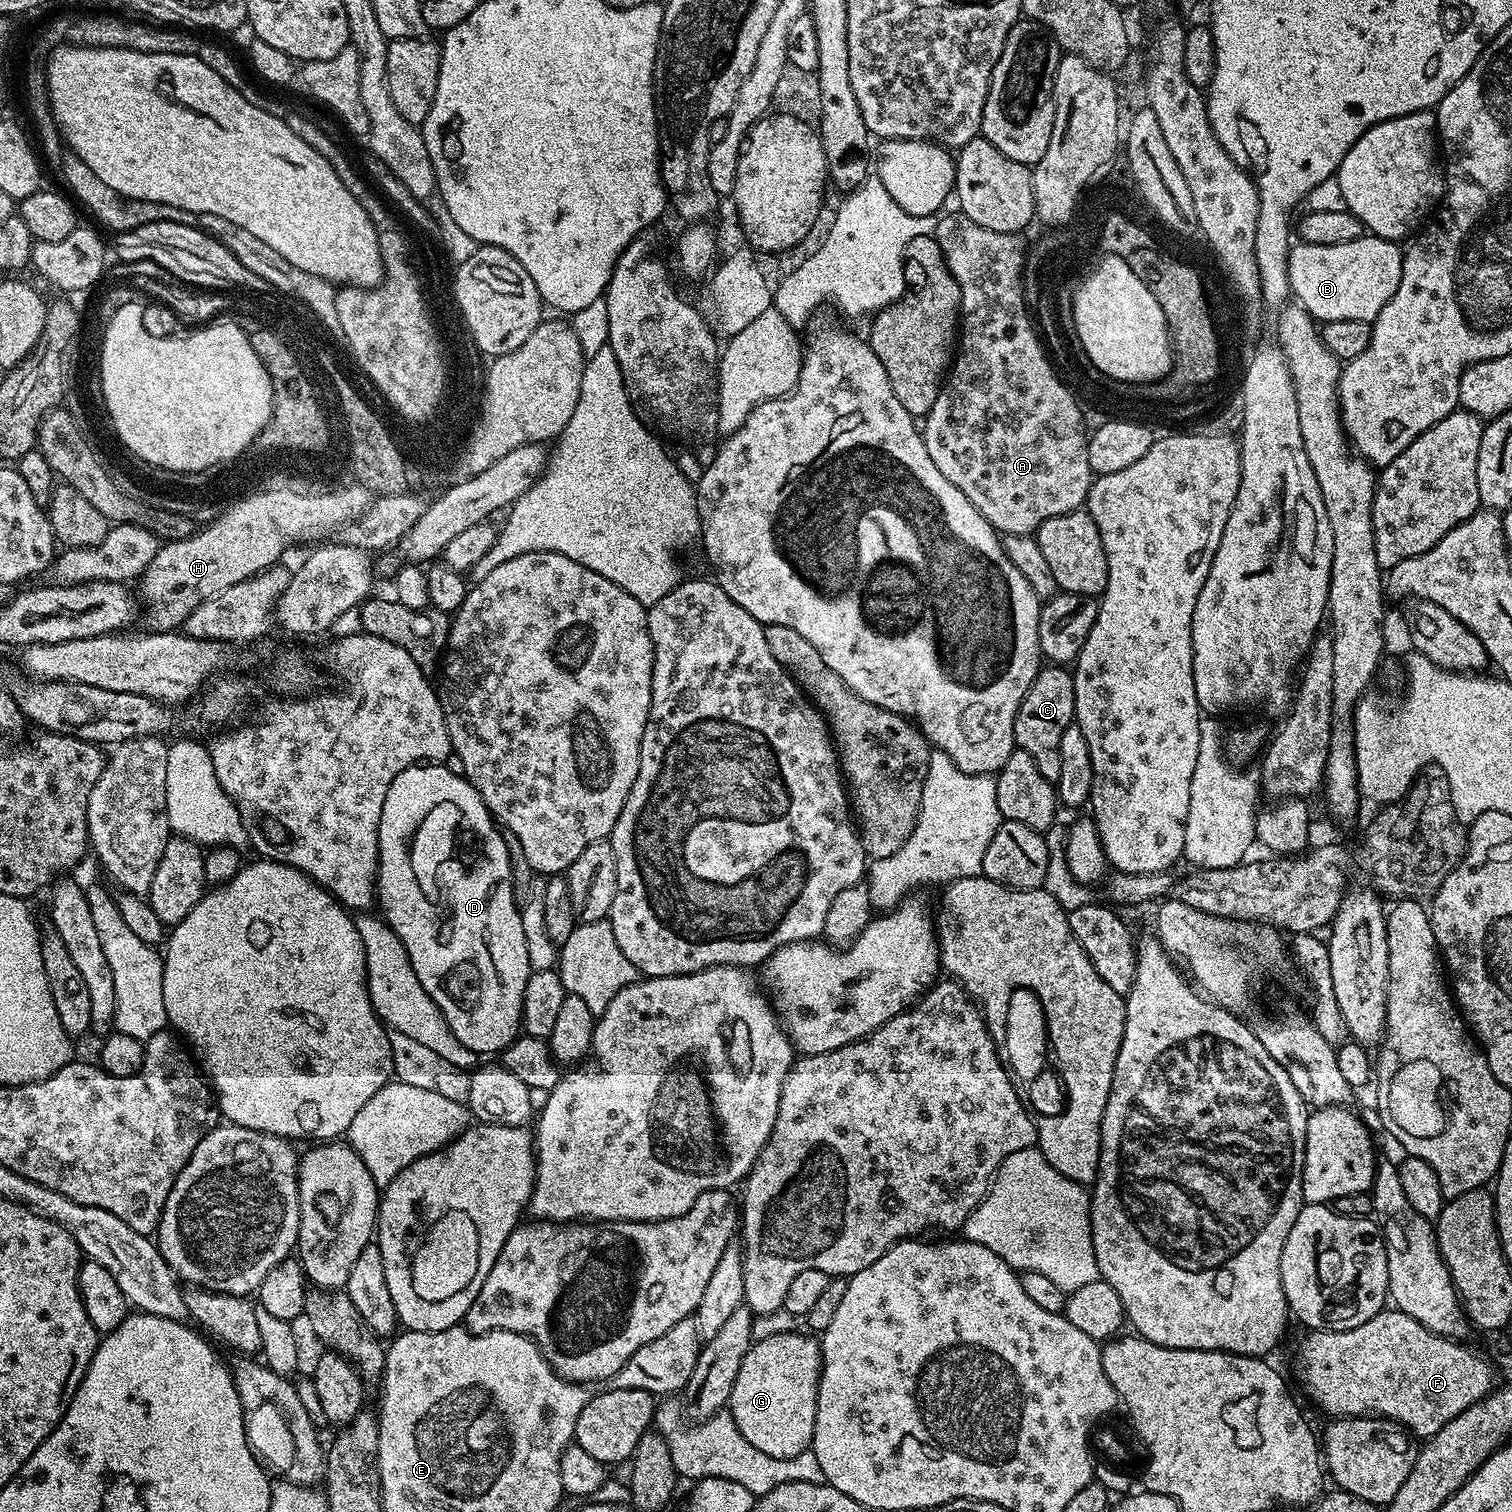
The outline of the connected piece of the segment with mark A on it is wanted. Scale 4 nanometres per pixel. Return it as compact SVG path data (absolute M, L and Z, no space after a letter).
M963 214L955 215L941 215L937 219L934 235L940 244L942 254L946 258L948 268L954 274L960 287L962 323L958 328L959 351L955 353L952 367L944 381L944 387L940 389L934 406L928 411L922 424L926 454L930 454L934 466L938 466L938 470L942 470L943 476L949 482L954 482L954 486L958 486L958 490L962 490L962 494L966 494L966 498L970 498L974 510L978 510L978 514L982 514L982 518L986 518L986 522L990 522L990 526L995 528L997 533L1004 536L1031 536L1038 530L1038 526L1042 526L1042 522L1046 522L1046 518L1058 518L1058 514L1075 512L1085 507L1094 473L1088 461L1086 428L1084 432L1084 416L1080 413L1082 404L1074 395L1071 387L1058 375L1057 369L1034 327L1030 308L1025 303L1023 276L1026 244L1024 246L1017 233L986 230L986 226L978 226L978 222L970 222L970 218L966 218Z

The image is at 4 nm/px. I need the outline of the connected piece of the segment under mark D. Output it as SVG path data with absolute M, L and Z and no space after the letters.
M421 762L402 770L388 787L386 802L382 806L382 818L378 826L378 866L376 867L376 900L382 913L384 923L398 934L402 946L406 946L406 954L410 958L410 966L414 966L414 974L418 974L418 982L422 982L422 990L434 998L438 1010L442 1010L442 1018L446 1018L446 1026L466 1046L466 1050L474 1050L478 1054L493 1052L499 1054L506 1046L515 1042L521 1035L522 1002L526 994L526 982L532 973L530 966L530 950L526 942L526 932L522 930L520 917L521 905L516 904L516 888L512 885L512 856L508 853L509 841L505 833L498 827L492 811L482 802L478 790L470 781L465 780L459 772L452 772L440 762Z

